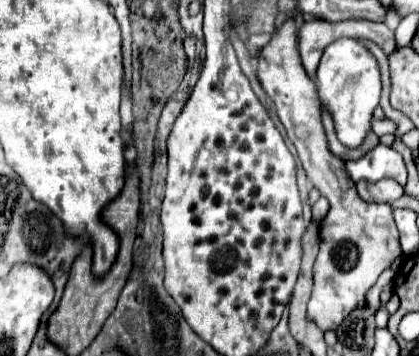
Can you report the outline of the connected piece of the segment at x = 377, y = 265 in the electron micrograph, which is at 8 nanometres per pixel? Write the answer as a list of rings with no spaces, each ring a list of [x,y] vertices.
[[[284,21],[258,55],[258,79],[272,99],[288,139],[298,151],[308,181],[330,201],[330,209],[320,223],[320,251],[314,261],[314,289],[308,301],[308,321],[322,331],[336,331],[342,319],[364,307],[366,291],[376,283],[394,259],[402,255],[398,231],[390,205],[370,205],[356,193],[354,181],[344,171],[344,161],[328,151],[326,135],[320,123],[316,83],[306,75],[298,53],[296,21]]]

